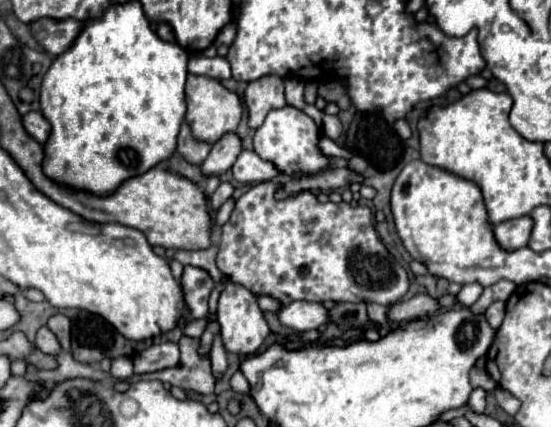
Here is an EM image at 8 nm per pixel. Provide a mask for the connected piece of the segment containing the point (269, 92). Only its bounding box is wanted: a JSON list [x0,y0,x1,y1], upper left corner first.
[245,77,287,129]

